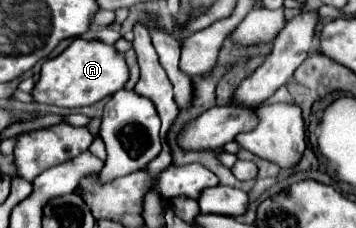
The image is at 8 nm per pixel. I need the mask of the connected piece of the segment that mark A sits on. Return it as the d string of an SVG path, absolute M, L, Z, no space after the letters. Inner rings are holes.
M76 37L58 57L44 61L40 81L34 87L34 101L58 105L58 107L86 107L112 95L128 83L128 65L122 53L114 45L100 39L80 39Z

